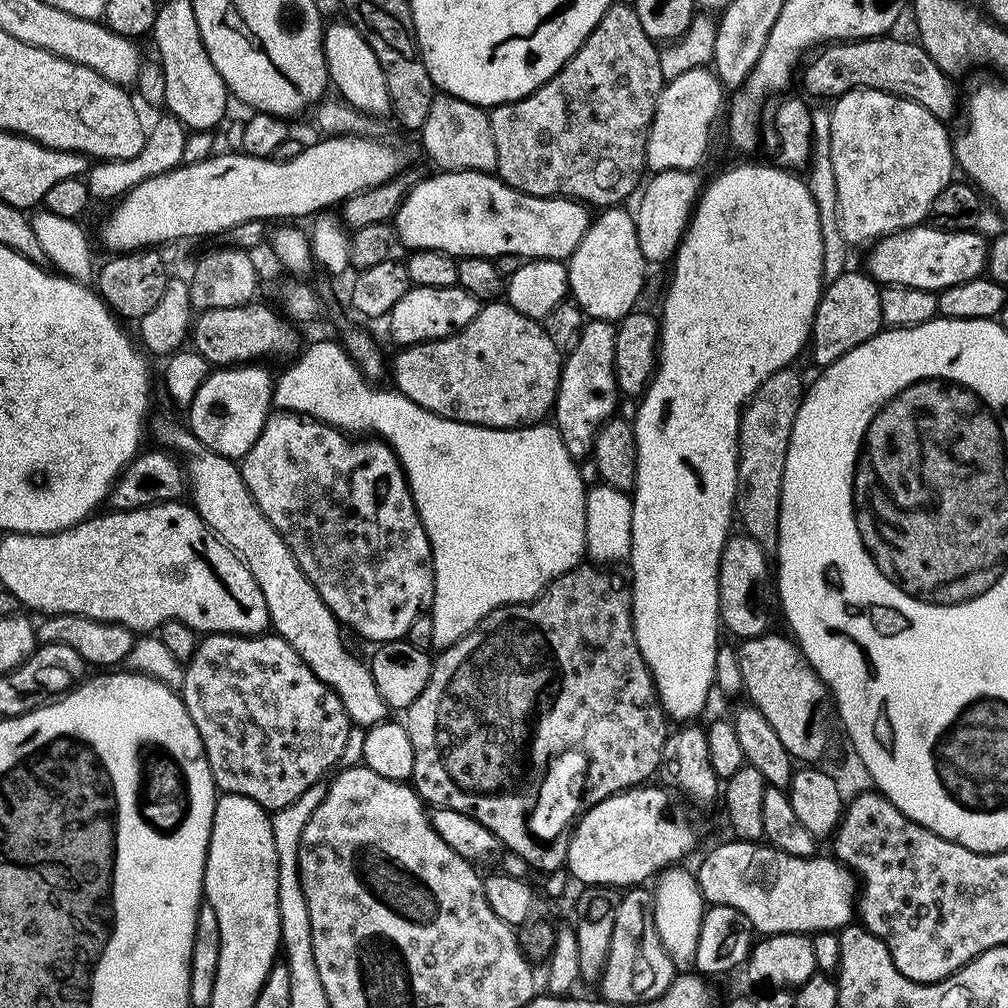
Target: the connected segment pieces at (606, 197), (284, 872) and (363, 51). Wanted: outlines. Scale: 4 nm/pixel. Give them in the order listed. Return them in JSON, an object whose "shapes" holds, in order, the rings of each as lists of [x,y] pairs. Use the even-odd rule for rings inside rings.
{"shapes":[[[[613,3],[612,7],[606,10],[606,14],[598,22],[598,26],[594,26],[594,30],[588,35],[584,45],[565,62],[562,70],[558,70],[558,74],[554,74],[554,78],[550,78],[545,84],[538,86],[538,90],[534,90],[526,98],[498,104],[488,112],[490,126],[494,130],[494,146],[498,146],[495,175],[499,176],[501,180],[505,180],[514,190],[525,192],[531,196],[565,196],[567,200],[578,200],[596,210],[623,205],[630,192],[635,187],[640,186],[646,176],[648,131],[652,125],[660,92],[666,83],[662,68],[659,66],[660,51],[657,41],[649,38],[646,30],[642,30],[642,22],[638,22],[638,14],[631,3]]],[[[321,782],[310,786],[306,794],[298,794],[290,806],[275,809],[272,816],[272,829],[274,830],[274,846],[278,850],[278,914],[280,915],[280,943],[288,948],[289,957],[304,956],[304,960],[314,960],[312,949],[312,931],[310,930],[310,910],[306,902],[306,894],[302,890],[300,881],[300,867],[298,854],[302,842],[302,830],[306,822],[310,822],[310,814],[318,810],[318,802],[328,792],[328,784]]],[[[331,21],[325,27],[323,38],[323,52],[333,89],[336,88],[337,95],[347,101],[352,108],[367,116],[388,114],[391,111],[392,99],[389,96],[389,87],[386,86],[385,75],[382,74],[382,66],[379,65],[374,50],[370,49],[369,43],[350,22],[338,21]]]]}

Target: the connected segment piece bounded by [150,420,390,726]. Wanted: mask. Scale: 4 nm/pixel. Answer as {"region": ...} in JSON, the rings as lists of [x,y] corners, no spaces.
{"region":[[[160,420],[153,428],[151,425],[150,432],[151,435],[152,432],[156,435],[156,440],[160,443],[157,445],[161,449],[171,450],[182,457],[182,471],[190,485],[190,496],[192,492],[191,507],[196,509],[202,522],[206,522],[206,526],[211,528],[213,534],[244,561],[250,574],[254,574],[254,582],[258,582],[258,586],[262,590],[262,598],[266,598],[266,610],[271,631],[275,635],[281,636],[290,646],[294,646],[298,658],[302,658],[302,662],[306,662],[306,666],[310,666],[312,673],[326,687],[334,690],[334,694],[338,694],[338,698],[342,698],[342,706],[353,725],[371,726],[385,723],[387,716],[384,715],[389,715],[390,709],[385,704],[382,694],[378,694],[378,686],[374,686],[371,667],[365,661],[363,664],[344,645],[344,636],[340,633],[342,631],[340,621],[326,606],[326,602],[322,602],[322,598],[318,594],[318,590],[314,590],[310,578],[306,578],[306,574],[302,574],[302,570],[298,566],[294,554],[290,554],[290,546],[286,546],[282,534],[278,534],[278,530],[274,530],[274,526],[270,526],[270,518],[266,518],[266,514],[262,514],[262,510],[258,510],[258,506],[242,478],[239,463],[210,450],[202,442],[198,442],[198,438],[192,433],[191,428],[183,423],[180,424],[175,424],[172,420]]]}

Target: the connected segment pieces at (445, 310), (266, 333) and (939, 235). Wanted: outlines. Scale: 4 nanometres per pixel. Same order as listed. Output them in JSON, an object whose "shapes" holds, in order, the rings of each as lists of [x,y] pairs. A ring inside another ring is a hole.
{"shapes":[[[[413,286],[406,294],[402,294],[394,310],[388,313],[386,323],[388,323],[388,332],[392,335],[396,346],[421,344],[431,340],[441,340],[456,332],[461,332],[480,313],[481,307],[482,301],[478,297],[459,286],[455,288]]],[[[249,302],[239,306],[203,309],[192,321],[191,347],[212,366],[264,362],[267,356],[292,358],[301,351],[300,336],[279,311]],[[292,327],[292,328],[291,328]]],[[[931,226],[904,228],[900,232],[882,237],[881,240],[875,241],[867,249],[867,252],[869,252],[866,271],[881,286],[889,284],[914,286],[918,290],[930,290],[938,294],[944,288],[961,284],[967,280],[977,279],[985,271],[988,262],[989,241],[987,239],[983,240],[979,236],[980,234],[976,230],[971,232],[947,232],[941,228],[933,228]]]]}

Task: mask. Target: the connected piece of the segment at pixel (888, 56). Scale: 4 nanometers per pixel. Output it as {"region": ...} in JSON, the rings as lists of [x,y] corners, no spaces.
{"region":[[[889,34],[875,36],[869,40],[845,40],[823,45],[819,51],[807,57],[806,63],[799,73],[798,80],[804,83],[805,90],[803,89],[803,91],[809,97],[829,96],[829,98],[835,98],[855,88],[873,88],[918,102],[922,106],[926,106],[926,110],[930,110],[930,114],[934,114],[940,120],[951,121],[951,116],[956,112],[956,84],[952,81],[955,79],[936,65],[934,58],[930,58],[930,54],[920,43],[912,41],[911,44],[908,40],[895,40],[894,37],[895,35]]]}

